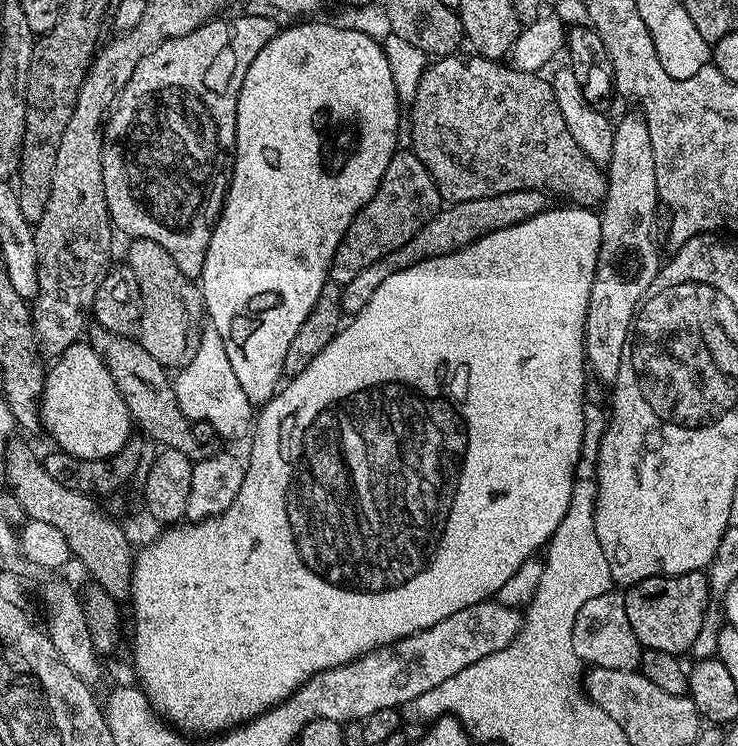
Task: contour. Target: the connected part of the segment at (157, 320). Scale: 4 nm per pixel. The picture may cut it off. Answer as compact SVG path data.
M133 239L128 248L126 266L134 270L134 278L138 278L138 294L140 295L140 330L138 339L143 348L153 358L169 370L185 368L198 352L198 342L206 327L204 296L195 279L182 270L178 270L178 262L158 246L158 242Z

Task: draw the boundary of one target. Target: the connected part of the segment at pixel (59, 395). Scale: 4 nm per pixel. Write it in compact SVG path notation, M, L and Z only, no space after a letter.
M87 342L71 344L55 357L53 364L47 369L44 377L44 389L40 395L40 418L43 431L52 435L52 440L59 451L70 454L76 462L104 462L133 435L134 421L114 378L110 378L110 370L104 365L104 360Z

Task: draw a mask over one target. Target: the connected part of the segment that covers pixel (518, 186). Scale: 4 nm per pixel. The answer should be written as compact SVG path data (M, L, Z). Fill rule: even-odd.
M460 54L442 56L433 59L427 65L418 82L417 94L414 95L414 102L410 107L412 113L412 144L411 151L426 166L430 178L436 183L436 188L440 192L441 201L457 204L458 202L470 202L478 198L490 198L498 194L510 194L518 190L543 190L545 193L557 192L560 196L565 196L565 201L571 202L576 206L588 206L592 200L592 171L594 165L592 159L574 142L574 134L566 130L566 118L562 118L562 110L558 110L558 102L554 98L554 90L543 75L535 72L522 72L519 69L509 66L507 63L498 60L485 60L483 56L475 54L469 55L469 60L463 60Z

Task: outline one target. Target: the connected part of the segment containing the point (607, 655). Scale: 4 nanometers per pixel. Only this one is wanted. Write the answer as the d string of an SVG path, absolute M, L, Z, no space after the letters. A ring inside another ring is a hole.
M616 590L595 595L578 610L571 642L581 663L595 668L633 672L639 667L643 652L637 635L631 629L624 595Z

